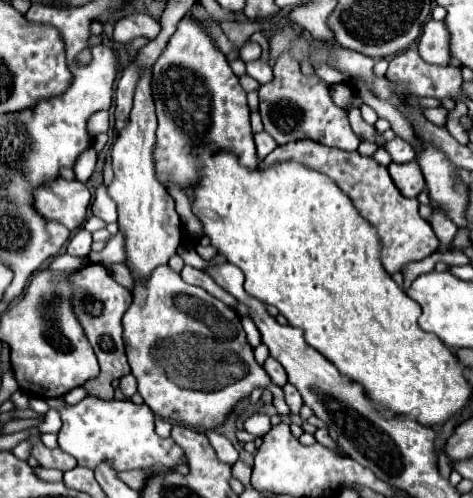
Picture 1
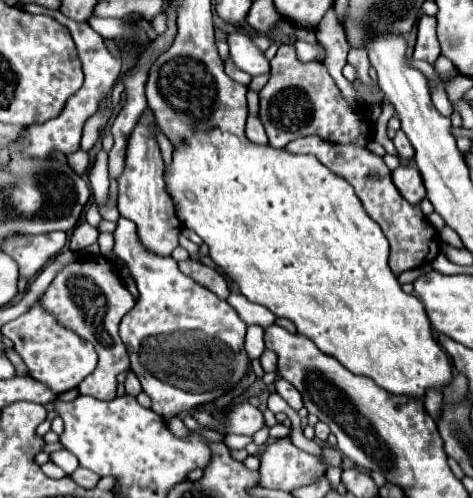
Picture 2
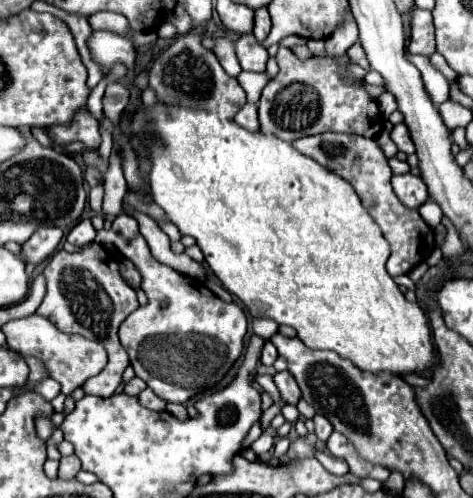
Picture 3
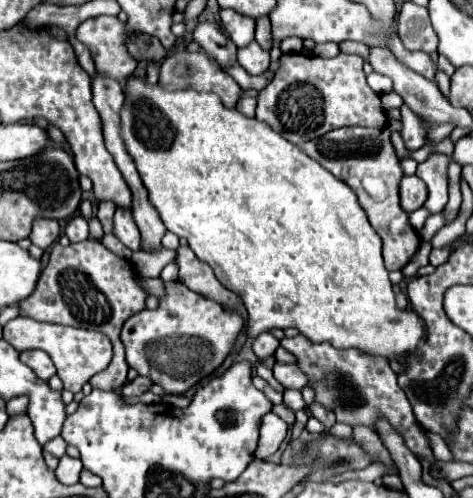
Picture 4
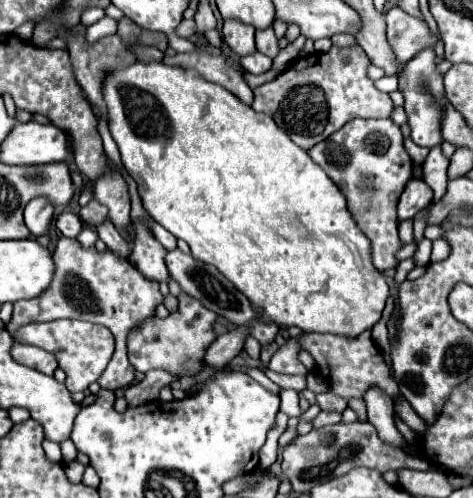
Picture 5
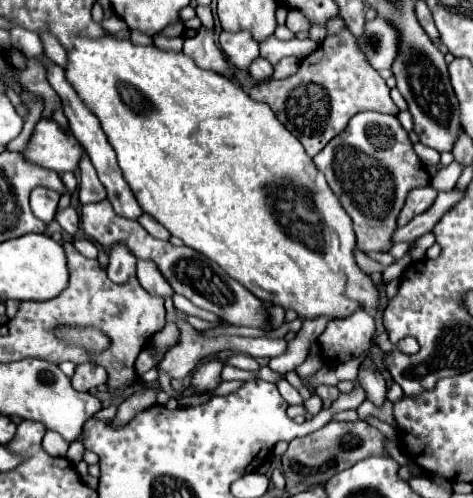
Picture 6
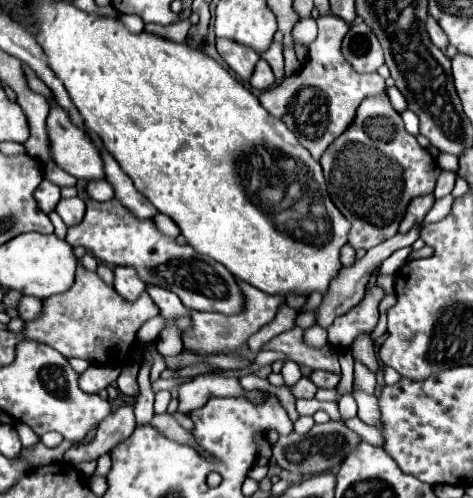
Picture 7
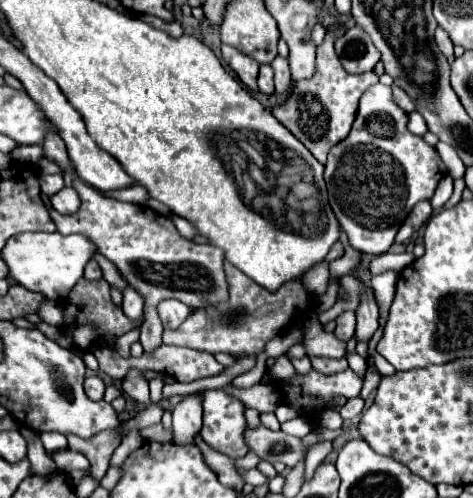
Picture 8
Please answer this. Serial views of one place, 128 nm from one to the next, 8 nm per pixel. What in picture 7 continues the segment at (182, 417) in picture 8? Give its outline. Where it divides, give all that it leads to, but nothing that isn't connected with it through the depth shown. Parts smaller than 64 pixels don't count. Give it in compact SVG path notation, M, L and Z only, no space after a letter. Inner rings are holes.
M202 374L178 388L178 410L176 412L190 416L192 410L202 408L208 402L208 398L212 398L212 396L238 396L238 398L250 400L256 406L264 404L268 400L266 392L244 390L236 378Z

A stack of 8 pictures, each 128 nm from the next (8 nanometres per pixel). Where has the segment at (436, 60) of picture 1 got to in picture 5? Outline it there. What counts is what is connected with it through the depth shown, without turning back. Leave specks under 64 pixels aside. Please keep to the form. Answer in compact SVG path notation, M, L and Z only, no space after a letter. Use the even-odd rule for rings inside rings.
M390 8L384 12L386 20L386 38L392 46L392 52L396 54L398 62L408 62L420 48L432 48L436 44L436 38L428 30L428 24L424 20L418 20L414 16L408 16L400 8Z

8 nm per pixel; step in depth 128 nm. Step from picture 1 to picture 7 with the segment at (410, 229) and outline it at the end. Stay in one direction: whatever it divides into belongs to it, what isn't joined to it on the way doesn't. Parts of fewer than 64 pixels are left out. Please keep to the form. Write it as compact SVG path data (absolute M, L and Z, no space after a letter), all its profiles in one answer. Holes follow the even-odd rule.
M386 94L368 96L360 104L354 122L348 126L348 130L344 134L340 134L328 146L328 150L320 158L320 164L324 168L328 194L334 202L334 206L352 224L350 234L348 234L348 244L354 250L358 250L358 248L370 250L370 248L378 246L380 242L392 238L398 232L398 224L400 224L410 200L416 196L432 194L434 186L436 186L436 178L442 172L442 168L436 164L434 156L426 148L422 148L412 134L408 134L404 130L404 122L402 122L400 114L390 106L390 100Z

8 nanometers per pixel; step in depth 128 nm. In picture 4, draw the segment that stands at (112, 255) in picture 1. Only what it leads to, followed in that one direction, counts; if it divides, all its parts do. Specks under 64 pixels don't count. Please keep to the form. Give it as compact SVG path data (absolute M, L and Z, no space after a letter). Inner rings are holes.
M116 208L114 214L114 236L128 246L130 250L140 250L140 232L136 228L136 222L132 220L132 212L128 208ZM174 280L166 284L166 296L156 310L142 310L126 320L122 328L126 362L140 376L150 376L166 394L184 394L224 362L242 328L244 322L236 312L218 308Z

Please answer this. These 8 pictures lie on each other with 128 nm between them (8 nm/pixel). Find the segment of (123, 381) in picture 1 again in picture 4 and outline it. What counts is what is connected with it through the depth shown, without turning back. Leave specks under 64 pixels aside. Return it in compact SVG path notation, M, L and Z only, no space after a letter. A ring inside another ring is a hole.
M138 376L136 380L132 380L132 382L128 382L128 384L122 386L122 396L140 396L140 394L148 392L152 384L154 384L154 382L152 382L150 378Z

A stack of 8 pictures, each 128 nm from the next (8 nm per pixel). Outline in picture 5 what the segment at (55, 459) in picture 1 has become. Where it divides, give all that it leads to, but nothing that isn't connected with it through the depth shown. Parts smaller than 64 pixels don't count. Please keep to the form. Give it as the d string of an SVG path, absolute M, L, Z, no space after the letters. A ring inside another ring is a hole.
M78 460L64 464L64 470L66 470L66 476L68 476L68 478L72 478L74 482L80 482L80 480L82 480L82 474L84 474L84 466L82 466Z

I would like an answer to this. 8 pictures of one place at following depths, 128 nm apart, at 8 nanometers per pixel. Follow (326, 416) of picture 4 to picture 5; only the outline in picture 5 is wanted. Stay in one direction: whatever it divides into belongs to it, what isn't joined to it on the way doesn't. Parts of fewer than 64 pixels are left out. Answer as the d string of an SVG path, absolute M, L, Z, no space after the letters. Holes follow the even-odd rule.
M322 392L318 394L318 406L322 410L336 410L336 412L344 412L346 410L346 400L342 396L336 396L332 392Z

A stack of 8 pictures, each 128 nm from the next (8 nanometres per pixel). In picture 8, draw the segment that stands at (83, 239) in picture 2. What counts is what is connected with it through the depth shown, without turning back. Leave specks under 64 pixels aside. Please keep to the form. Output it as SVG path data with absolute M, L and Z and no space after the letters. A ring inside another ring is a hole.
M64 186L60 192L56 192L52 198L52 208L60 214L74 214L80 208L80 196L72 186Z

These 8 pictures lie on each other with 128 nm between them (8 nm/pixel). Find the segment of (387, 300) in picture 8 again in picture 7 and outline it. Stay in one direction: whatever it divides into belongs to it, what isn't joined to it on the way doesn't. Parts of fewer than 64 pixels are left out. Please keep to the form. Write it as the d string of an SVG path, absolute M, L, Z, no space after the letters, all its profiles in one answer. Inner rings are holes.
M402 248L402 250L396 250L388 260L384 260L382 262L382 266L380 266L380 270L378 270L378 274L394 274L404 262L406 262L406 258L408 258L408 254L412 252L412 248Z

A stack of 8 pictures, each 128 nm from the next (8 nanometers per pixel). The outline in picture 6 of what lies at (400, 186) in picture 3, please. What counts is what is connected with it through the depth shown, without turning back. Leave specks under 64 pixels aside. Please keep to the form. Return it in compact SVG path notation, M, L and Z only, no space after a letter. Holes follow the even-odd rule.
M432 186L412 190L406 198L406 204L404 204L400 216L398 216L398 226L404 226L404 224L408 224L408 220L412 220L412 216L418 216L418 214L426 212L434 204L436 194L438 192Z

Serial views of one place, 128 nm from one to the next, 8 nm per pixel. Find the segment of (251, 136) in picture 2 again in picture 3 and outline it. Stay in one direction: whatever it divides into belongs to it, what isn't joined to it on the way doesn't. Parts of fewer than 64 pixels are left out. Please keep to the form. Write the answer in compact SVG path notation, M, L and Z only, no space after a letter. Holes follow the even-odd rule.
M246 102L242 108L240 108L240 112L234 116L234 120L240 124L240 126L244 126L244 128L248 128L248 130L260 130L260 124L258 124L258 112L256 112L258 108L256 108L256 104L250 104L250 102Z

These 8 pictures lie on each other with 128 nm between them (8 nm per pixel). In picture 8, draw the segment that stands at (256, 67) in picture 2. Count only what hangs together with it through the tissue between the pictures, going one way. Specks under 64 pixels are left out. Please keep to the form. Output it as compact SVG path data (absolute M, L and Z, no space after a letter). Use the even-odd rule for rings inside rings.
M270 64L260 66L260 76L258 76L258 88L264 94L274 94L274 72Z

